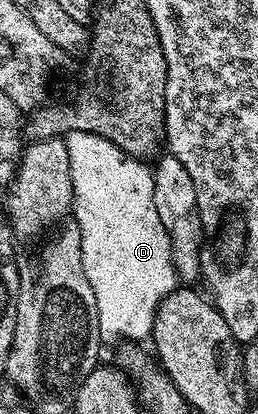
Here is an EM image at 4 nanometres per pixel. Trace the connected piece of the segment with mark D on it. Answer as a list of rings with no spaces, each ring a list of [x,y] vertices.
[[[72,131],[66,136],[68,152],[70,153],[70,177],[72,178],[72,210],[76,217],[76,224],[80,230],[80,240],[82,241],[82,265],[86,277],[90,281],[90,289],[94,289],[96,298],[96,324],[100,327],[100,337],[105,344],[121,341],[144,341],[152,334],[154,317],[158,305],[168,296],[171,291],[175,291],[178,286],[178,276],[176,266],[172,260],[172,246],[166,225],[162,225],[162,217],[158,217],[158,209],[154,209],[154,181],[152,180],[153,168],[147,162],[130,157],[118,149],[106,137],[98,137],[94,133],[85,131]]]

